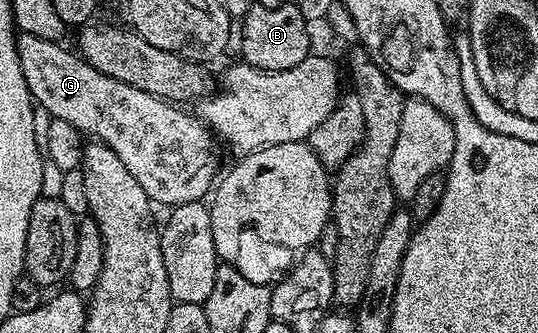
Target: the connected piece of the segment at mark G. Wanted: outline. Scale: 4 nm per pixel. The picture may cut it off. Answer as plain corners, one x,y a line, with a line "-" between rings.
20,32
16,38
18,62
22,66
22,78
26,78
26,86
30,90
33,101
52,115
53,120
70,122
85,137
110,146
120,161
134,174
138,186
146,190
153,205
168,204
175,206
203,201
210,189
217,183
216,171
220,168
220,152
218,141
191,111
183,112
183,107
167,100
160,100
154,94
146,94
138,90
138,86
126,86
126,82
118,82
118,78
110,78
110,74
102,74
102,70
94,70
71,47
63,48
63,43
46,38
38,38
34,34

